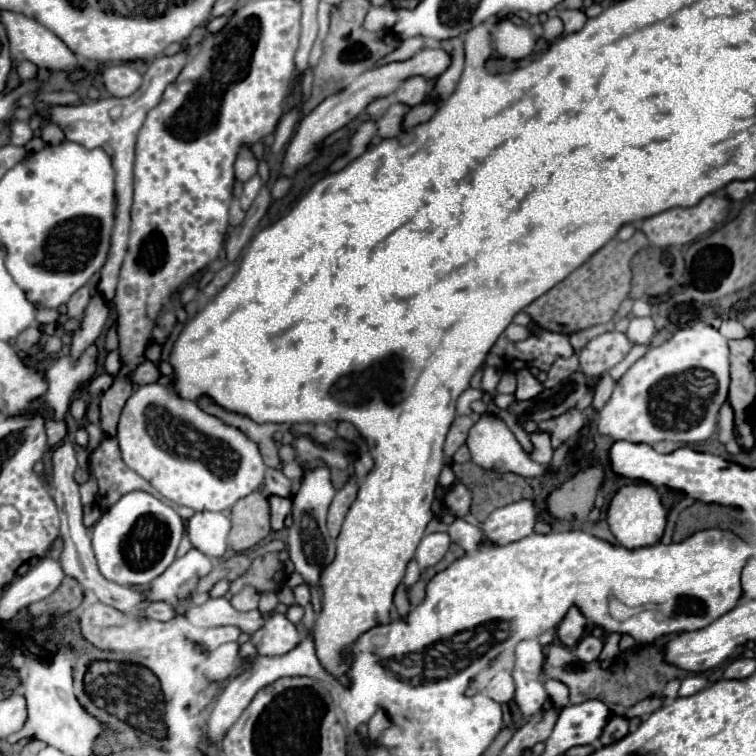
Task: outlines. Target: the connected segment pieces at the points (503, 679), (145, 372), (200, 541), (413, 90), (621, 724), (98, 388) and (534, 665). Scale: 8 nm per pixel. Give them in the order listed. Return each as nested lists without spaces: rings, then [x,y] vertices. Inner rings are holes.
[[[510,671],[498,673],[490,685],[486,687],[486,695],[492,697],[496,703],[508,703],[514,697],[514,679]]]
[[[144,361],[134,373],[132,373],[132,383],[136,385],[148,385],[148,383],[156,383],[160,379],[160,369],[156,363],[152,361]]]
[[[202,511],[186,523],[192,545],[208,557],[222,557],[228,549],[230,519],[224,513]]]
[[[410,77],[408,81],[404,81],[400,85],[400,89],[394,95],[396,95],[396,99],[400,103],[406,103],[406,105],[414,107],[414,105],[420,105],[426,99],[428,87],[430,85],[428,85],[428,81],[424,77]]]
[[[614,715],[614,717],[608,721],[604,733],[600,735],[600,743],[602,743],[602,745],[612,745],[612,743],[620,741],[620,739],[626,737],[626,735],[628,735],[628,721],[626,721],[624,717],[620,717],[620,715]]]
[[[102,373],[102,375],[94,377],[94,379],[84,387],[84,391],[86,391],[86,393],[104,393],[104,391],[112,385],[112,379],[114,379],[114,377]]]
[[[528,639],[516,647],[516,667],[526,673],[540,673],[544,665],[544,649],[538,639]]]

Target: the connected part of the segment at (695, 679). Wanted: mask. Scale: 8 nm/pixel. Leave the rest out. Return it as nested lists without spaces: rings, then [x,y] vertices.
[[[690,675],[690,677],[686,677],[686,679],[682,681],[678,695],[680,695],[680,697],[690,697],[690,695],[694,695],[694,693],[706,689],[706,687],[708,687],[708,681],[706,681],[704,675]]]

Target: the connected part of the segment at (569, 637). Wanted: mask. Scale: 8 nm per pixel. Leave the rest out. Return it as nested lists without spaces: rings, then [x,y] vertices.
[[[572,607],[566,613],[566,617],[560,623],[560,627],[558,627],[558,639],[560,639],[560,643],[564,647],[576,647],[578,641],[584,637],[586,627],[588,627],[586,617],[576,607]]]

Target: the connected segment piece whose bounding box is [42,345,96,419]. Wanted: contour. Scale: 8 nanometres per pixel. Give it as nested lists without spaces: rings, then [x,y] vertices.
[[[96,347],[88,349],[84,357],[72,359],[72,357],[60,357],[52,363],[52,367],[46,371],[48,377],[48,393],[42,397],[46,407],[54,411],[54,417],[64,417],[64,413],[70,407],[70,401],[78,389],[78,385],[92,379],[96,369]]]

